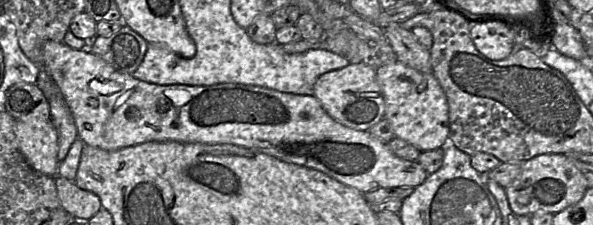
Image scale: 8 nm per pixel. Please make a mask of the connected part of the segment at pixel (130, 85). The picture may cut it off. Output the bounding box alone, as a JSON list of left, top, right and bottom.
[42,41,429,194]

